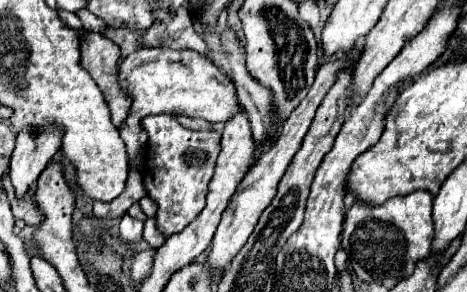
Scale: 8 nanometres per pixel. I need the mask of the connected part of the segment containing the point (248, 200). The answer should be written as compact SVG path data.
M344 58L336 60L336 62L328 62L324 64L322 68L318 68L318 74L316 74L316 80L308 92L308 96L300 102L300 106L296 106L296 110L288 116L288 120L284 122L282 126L282 132L276 140L276 144L272 144L268 150L264 150L264 156L260 156L260 160L256 160L256 164L248 170L248 174L244 176L244 180L238 184L238 190L236 194L232 196L228 208L224 210L222 214L222 220L218 224L218 230L216 230L216 236L212 240L212 252L208 256L208 264L212 268L224 268L234 256L236 252L240 252L240 248L246 244L248 236L252 234L254 226L258 224L258 218L260 218L260 212L264 212L264 206L268 206L272 202L272 198L276 196L276 188L278 188L278 182L280 178L284 176L292 156L296 150L300 150L300 144L302 144L302 138L304 134L308 132L310 128L310 122L312 122L312 116L316 114L316 108L320 106L320 100L324 98L324 94L328 92L328 88L332 88L332 84L336 82L336 74L338 70L344 68Z

